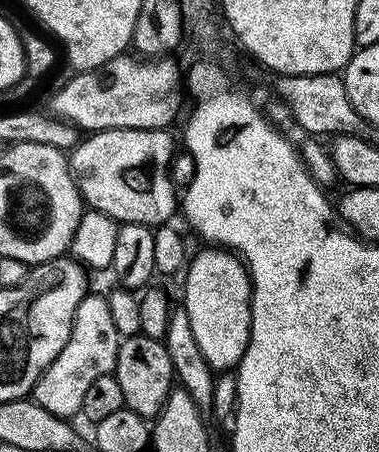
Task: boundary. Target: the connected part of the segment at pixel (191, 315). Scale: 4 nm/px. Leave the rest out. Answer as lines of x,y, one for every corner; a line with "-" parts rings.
224,249
205,250
209,251
201,251
188,260
183,306
195,332
195,343
209,368
214,373
229,373
240,363
249,344
253,284
249,281
248,267
238,256

